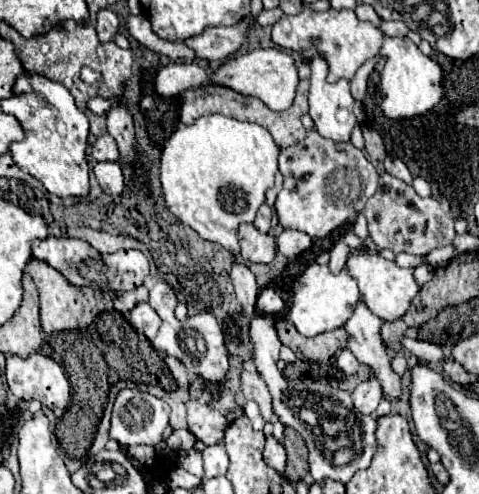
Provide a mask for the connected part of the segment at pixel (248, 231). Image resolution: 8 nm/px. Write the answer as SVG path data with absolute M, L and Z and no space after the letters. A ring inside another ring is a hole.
M240 224L240 254L248 262L268 264L274 260L276 254L276 240L270 234L260 232L254 224Z

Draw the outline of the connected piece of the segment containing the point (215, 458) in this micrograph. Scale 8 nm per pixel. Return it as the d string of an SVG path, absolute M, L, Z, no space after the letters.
M222 442L206 446L202 454L204 454L204 474L206 474L206 478L214 478L218 474L226 474L228 454L226 454Z

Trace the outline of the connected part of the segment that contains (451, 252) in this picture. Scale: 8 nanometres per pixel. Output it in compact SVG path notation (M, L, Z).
M453 244L444 246L444 248L440 248L440 250L434 250L434 252L430 252L430 254L426 256L432 266L446 266L454 257L456 257L456 252Z

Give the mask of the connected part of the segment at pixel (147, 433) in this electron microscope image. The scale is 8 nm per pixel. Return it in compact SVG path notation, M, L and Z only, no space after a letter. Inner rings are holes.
M124 388L118 392L112 408L112 420L110 420L110 440L116 440L122 446L132 444L157 446L163 441L163 433L168 428L170 418L170 406L138 388Z

